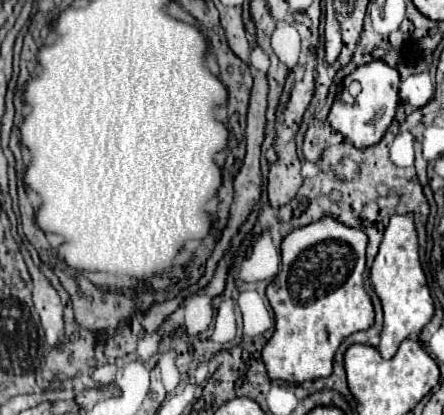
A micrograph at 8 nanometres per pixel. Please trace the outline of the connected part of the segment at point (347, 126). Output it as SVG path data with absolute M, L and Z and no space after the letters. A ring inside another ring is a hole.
M375 59L371 63L365 63L357 67L353 73L349 73L343 79L343 89L335 97L331 111L329 111L329 123L335 131L339 131L343 137L347 137L355 147L367 147L377 141L381 141L385 129L395 117L395 109L399 105L399 73L397 69L389 67L385 61ZM351 81L361 83L361 93L353 97L347 87Z

